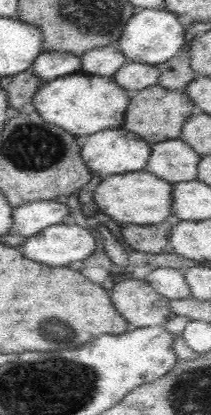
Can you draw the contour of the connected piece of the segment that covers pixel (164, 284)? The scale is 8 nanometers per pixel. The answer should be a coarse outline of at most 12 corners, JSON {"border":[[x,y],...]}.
{"border":[[156,268],[144,278],[168,299],[190,297],[185,278],[174,268]]}

